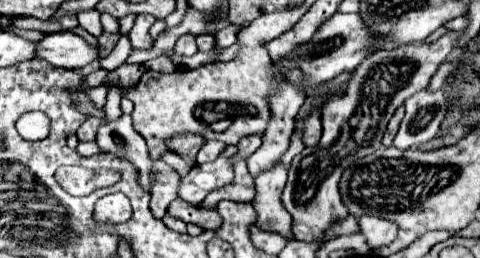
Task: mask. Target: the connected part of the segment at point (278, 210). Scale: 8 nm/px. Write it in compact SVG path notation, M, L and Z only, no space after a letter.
M277 163L273 169L263 171L261 175L255 177L255 199L251 205L257 211L255 225L263 231L279 233L289 241L295 241L295 235L291 235L291 225L293 219L287 215L283 201L281 201L281 191L287 183L287 169Z

